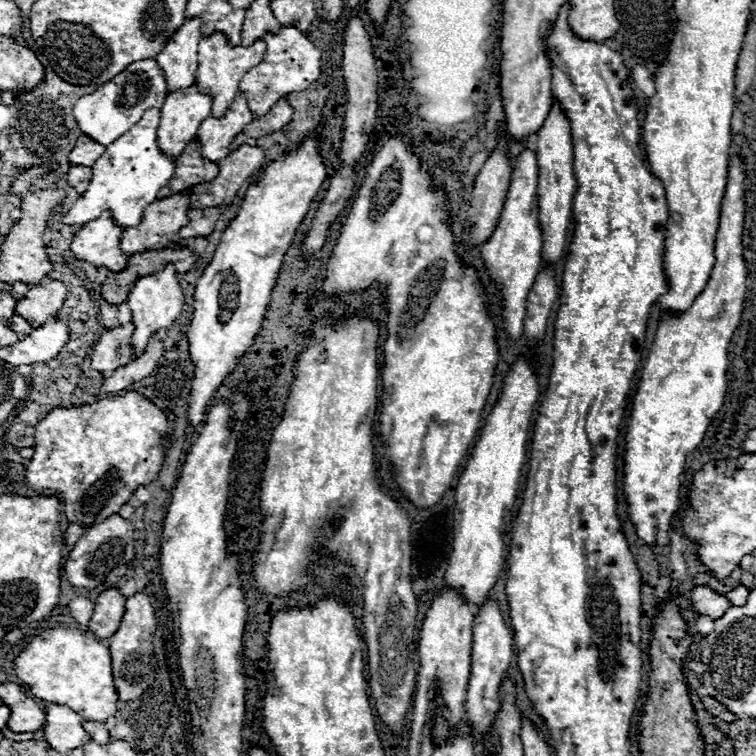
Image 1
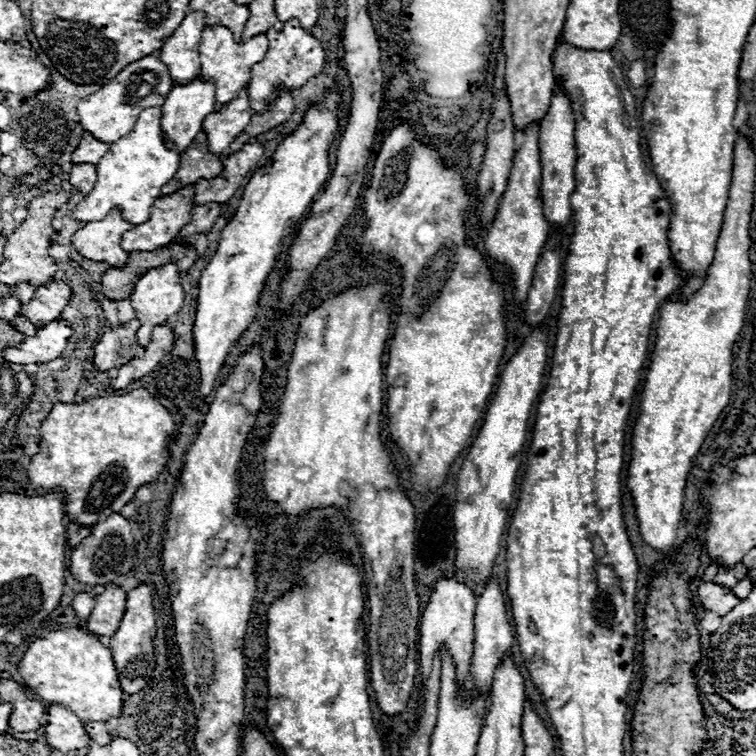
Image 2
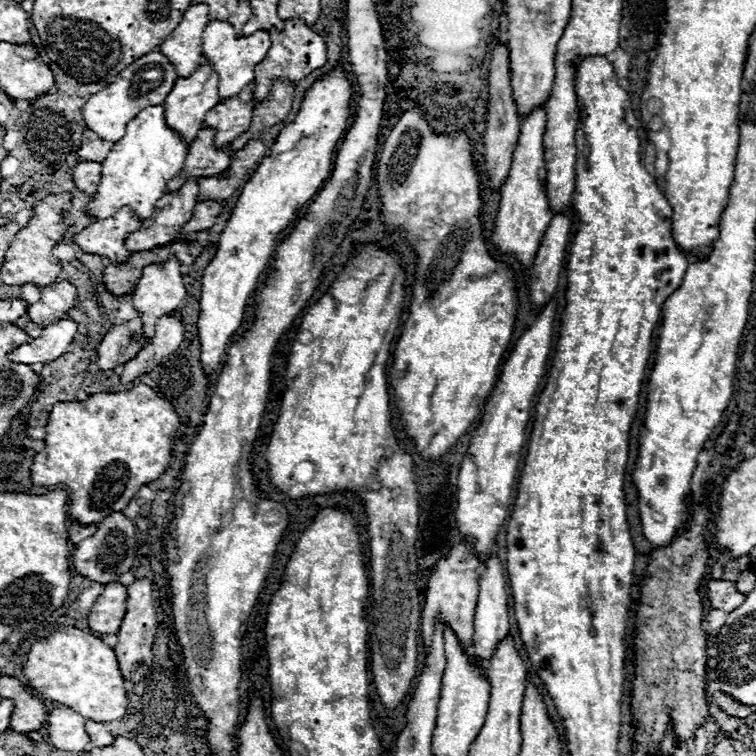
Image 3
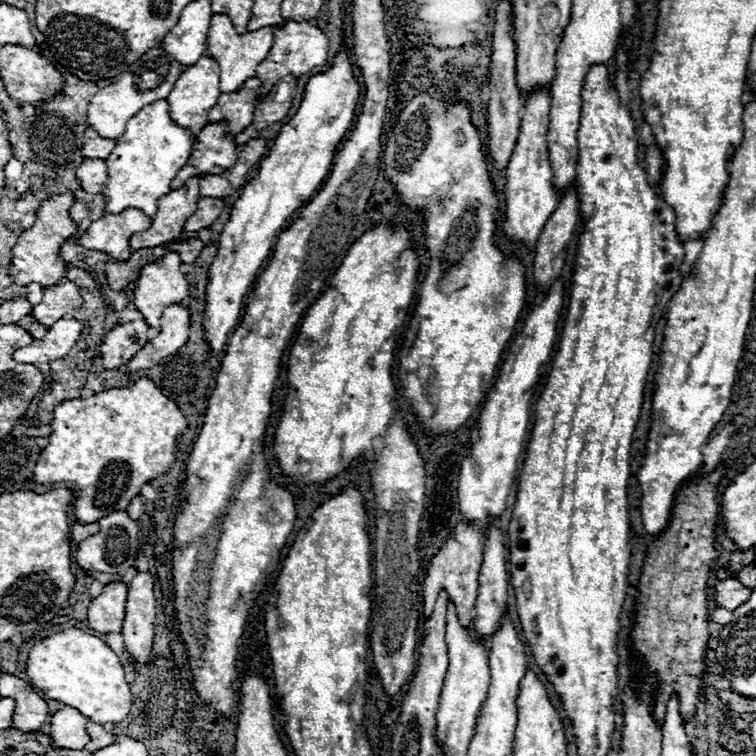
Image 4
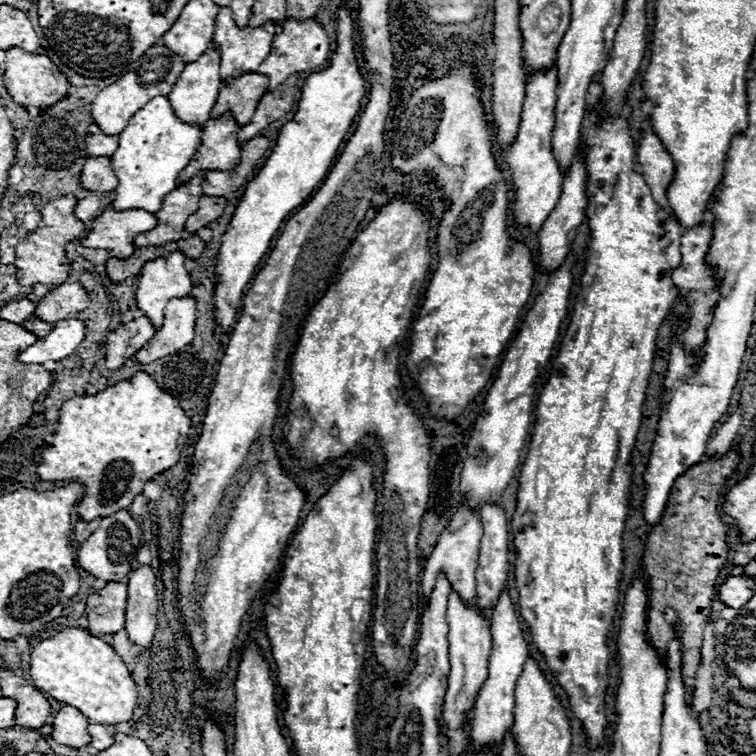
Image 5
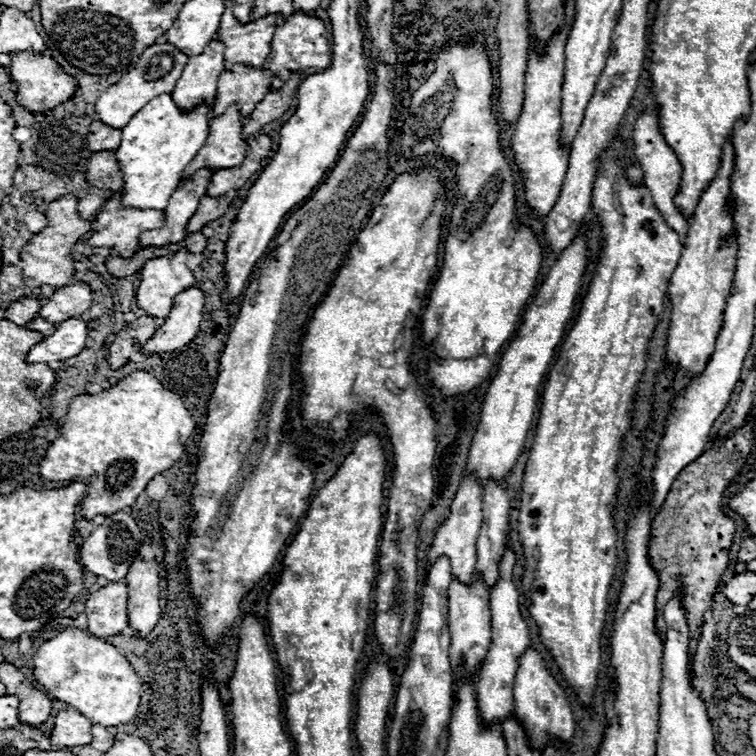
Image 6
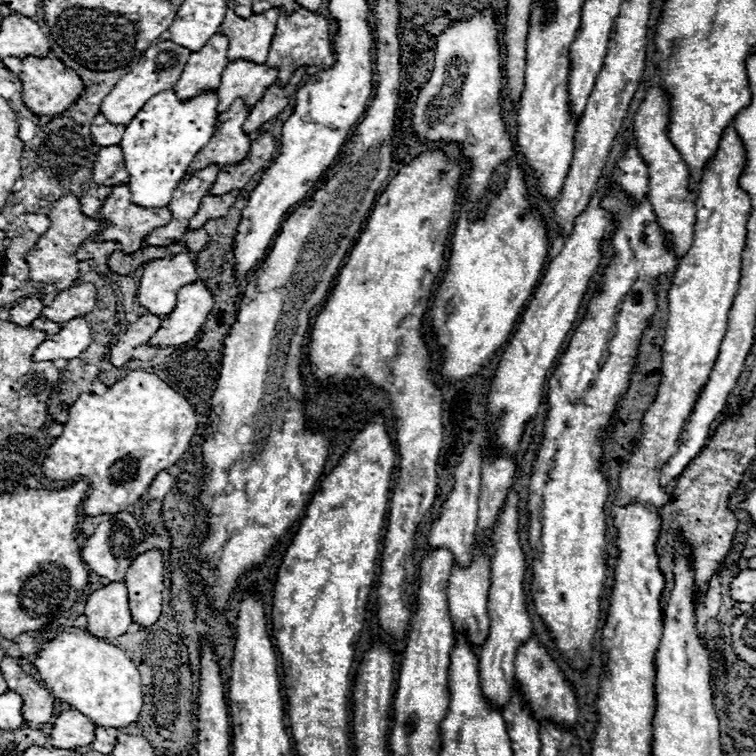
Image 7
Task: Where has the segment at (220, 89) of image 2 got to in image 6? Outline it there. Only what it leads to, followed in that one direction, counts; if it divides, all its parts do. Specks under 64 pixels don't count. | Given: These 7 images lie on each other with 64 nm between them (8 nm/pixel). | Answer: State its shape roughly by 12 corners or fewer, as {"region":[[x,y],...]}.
{"region":[[232,4],[220,20],[226,68],[262,66],[270,54],[276,14],[240,24]]}

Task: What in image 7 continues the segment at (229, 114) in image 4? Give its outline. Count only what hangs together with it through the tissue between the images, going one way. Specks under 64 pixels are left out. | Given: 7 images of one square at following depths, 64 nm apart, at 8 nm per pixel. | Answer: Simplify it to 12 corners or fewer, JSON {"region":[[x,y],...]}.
{"region":[[234,60],[218,86],[218,112],[236,98],[254,106],[278,68]]}

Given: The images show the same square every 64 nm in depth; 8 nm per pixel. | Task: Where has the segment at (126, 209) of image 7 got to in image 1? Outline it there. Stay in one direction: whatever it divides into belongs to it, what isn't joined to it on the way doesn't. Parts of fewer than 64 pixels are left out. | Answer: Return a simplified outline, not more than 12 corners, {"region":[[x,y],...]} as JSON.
{"region":[[110,212],[84,224],[72,238],[70,250],[78,260],[126,268],[120,250],[124,226]]}

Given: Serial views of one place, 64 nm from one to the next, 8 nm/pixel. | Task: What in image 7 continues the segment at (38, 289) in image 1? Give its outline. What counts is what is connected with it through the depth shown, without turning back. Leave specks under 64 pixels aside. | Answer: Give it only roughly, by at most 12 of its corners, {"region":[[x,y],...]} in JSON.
{"region":[[80,282],[42,310],[52,322],[92,312],[96,288]]}

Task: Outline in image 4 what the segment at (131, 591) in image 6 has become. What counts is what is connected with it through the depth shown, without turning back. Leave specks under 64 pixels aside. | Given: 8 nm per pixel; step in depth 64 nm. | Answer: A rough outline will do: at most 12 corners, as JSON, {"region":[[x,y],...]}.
{"region":[[154,576],[128,582],[122,634],[140,664],[152,652],[156,628]]}

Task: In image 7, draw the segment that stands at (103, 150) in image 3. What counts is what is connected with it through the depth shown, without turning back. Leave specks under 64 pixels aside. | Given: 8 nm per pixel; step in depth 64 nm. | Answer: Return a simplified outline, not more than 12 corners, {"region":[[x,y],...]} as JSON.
{"region":[[102,114],[92,120],[96,146],[120,144],[122,124],[110,124]]}

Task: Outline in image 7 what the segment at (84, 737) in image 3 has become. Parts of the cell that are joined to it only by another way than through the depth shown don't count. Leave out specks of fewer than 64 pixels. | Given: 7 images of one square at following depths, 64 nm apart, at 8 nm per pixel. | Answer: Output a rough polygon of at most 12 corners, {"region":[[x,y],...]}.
{"region":[[78,710],[56,716],[50,738],[56,748],[82,748],[96,724]]}

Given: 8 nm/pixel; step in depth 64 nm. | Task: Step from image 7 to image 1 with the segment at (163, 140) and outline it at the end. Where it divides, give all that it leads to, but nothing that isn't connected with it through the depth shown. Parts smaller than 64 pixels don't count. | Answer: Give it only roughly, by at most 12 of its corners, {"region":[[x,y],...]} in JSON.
{"region":[[160,110],[92,166],[88,190],[60,218],[86,224],[104,210],[140,224],[176,160],[158,148]]}

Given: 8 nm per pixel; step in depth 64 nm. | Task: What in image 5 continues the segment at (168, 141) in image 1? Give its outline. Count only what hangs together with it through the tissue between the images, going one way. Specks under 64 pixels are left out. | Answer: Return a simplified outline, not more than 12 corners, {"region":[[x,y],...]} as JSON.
{"region":[[220,52],[186,64],[168,94],[176,116],[204,124],[220,86]]}

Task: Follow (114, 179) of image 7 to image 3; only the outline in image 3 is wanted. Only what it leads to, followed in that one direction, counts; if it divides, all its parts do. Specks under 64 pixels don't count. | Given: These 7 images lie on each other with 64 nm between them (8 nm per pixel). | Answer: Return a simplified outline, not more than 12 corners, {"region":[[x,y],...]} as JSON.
{"region":[[80,162],[72,174],[76,186],[94,194],[100,178],[100,162]]}

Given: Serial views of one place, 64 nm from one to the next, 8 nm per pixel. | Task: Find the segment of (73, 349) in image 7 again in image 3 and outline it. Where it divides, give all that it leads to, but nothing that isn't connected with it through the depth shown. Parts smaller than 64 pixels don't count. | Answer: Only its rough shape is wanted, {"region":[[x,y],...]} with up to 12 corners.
{"region":[[48,324],[40,338],[12,350],[18,364],[46,364],[68,352],[78,324]]}

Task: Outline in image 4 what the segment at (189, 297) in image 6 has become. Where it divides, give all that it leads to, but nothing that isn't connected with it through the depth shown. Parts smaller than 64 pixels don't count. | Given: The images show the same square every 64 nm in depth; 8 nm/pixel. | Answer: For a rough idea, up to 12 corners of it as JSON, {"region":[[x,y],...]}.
{"region":[[170,304],[162,330],[126,366],[152,368],[190,338],[190,310]]}

